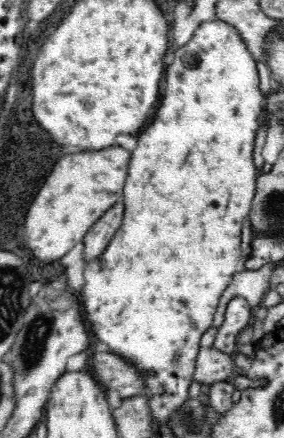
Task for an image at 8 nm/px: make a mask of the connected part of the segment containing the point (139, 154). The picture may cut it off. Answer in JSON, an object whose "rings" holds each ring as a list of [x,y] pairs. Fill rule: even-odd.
{"rings":[[[215,19],[205,20],[194,30],[192,37],[180,49],[173,52],[173,64],[165,70],[165,84],[167,88],[161,92],[161,104],[153,116],[155,122],[139,134],[139,144],[131,152],[129,174],[125,182],[125,218],[117,234],[113,236],[105,254],[95,262],[85,264],[85,288],[81,290],[81,302],[85,306],[87,320],[91,324],[91,332],[103,344],[107,344],[113,352],[119,352],[125,360],[131,360],[143,373],[146,387],[144,395],[149,399],[152,418],[155,422],[167,422],[173,411],[177,410],[189,398],[189,386],[194,380],[196,358],[200,350],[201,335],[214,322],[214,316],[223,291],[229,286],[233,275],[243,270],[241,255],[241,235],[245,218],[252,207],[254,194],[257,192],[256,167],[253,158],[254,143],[257,138],[264,112],[266,97],[259,87],[259,73],[253,55],[249,52],[241,34],[231,24]]]}

